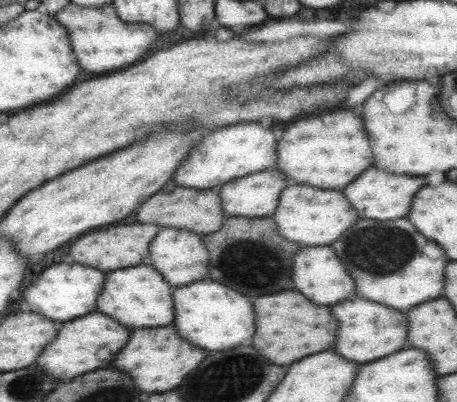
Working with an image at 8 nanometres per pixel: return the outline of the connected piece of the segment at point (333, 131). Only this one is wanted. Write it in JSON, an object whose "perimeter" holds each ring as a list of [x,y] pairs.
{"perimeter":[[[331,111],[295,121],[277,143],[276,161],[290,183],[342,190],[373,163],[373,151],[359,115],[351,111]]]}

